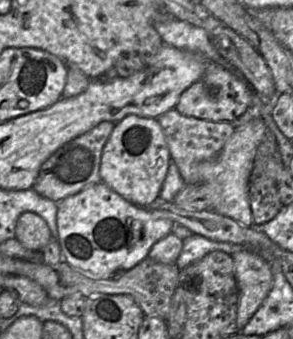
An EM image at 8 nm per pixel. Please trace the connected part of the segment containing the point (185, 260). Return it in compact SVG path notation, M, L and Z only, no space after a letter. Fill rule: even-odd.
M192 234L184 240L183 249L176 264L182 270L213 251L223 251L233 255L243 250L246 250L246 247L243 245L217 242L197 234Z

